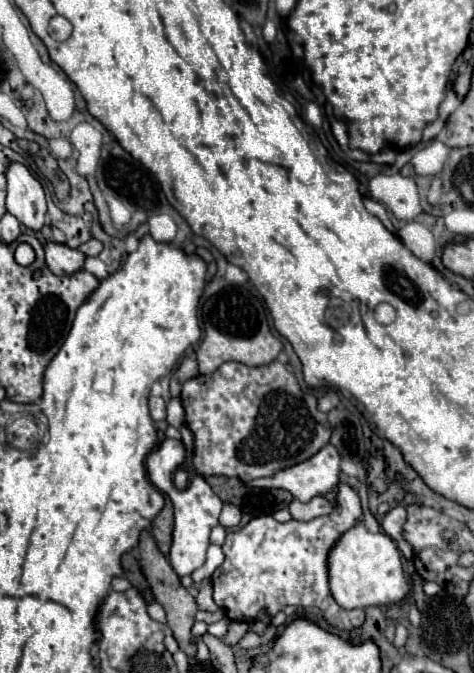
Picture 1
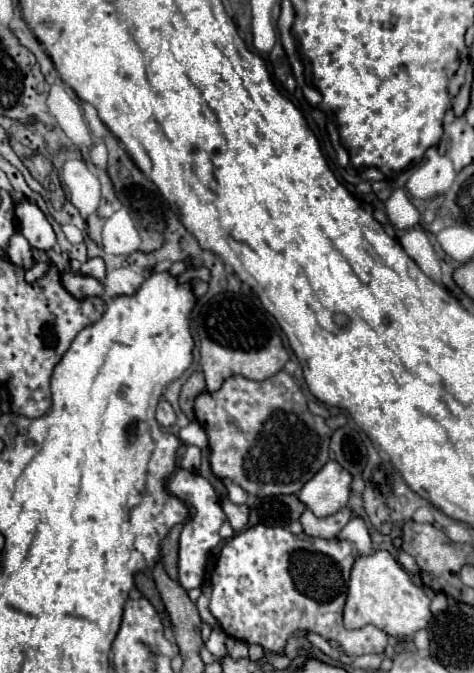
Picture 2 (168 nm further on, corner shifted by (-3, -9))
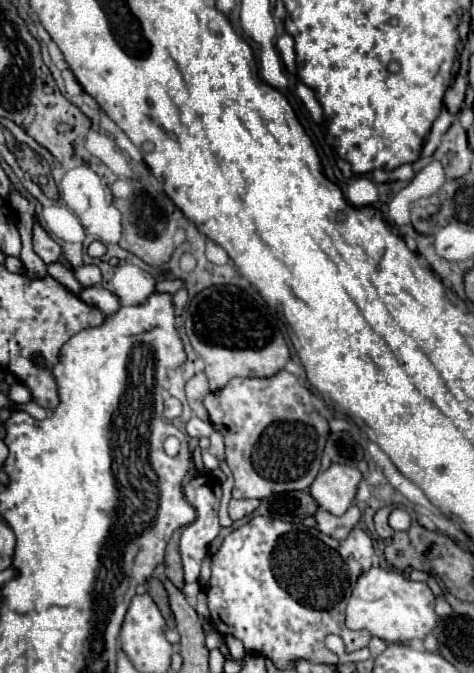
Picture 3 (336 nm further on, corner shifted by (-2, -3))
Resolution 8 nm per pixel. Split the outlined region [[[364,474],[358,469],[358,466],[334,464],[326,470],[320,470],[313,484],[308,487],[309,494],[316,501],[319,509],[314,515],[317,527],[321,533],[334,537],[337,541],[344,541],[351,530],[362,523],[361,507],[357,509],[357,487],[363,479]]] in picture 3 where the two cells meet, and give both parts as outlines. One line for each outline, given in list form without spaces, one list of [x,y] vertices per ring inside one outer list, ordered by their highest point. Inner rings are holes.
[[[330,465],[326,470],[320,470],[308,491],[320,509],[332,515],[344,515],[356,503],[355,494],[363,477],[357,465]]]
[[[357,503],[352,504],[349,510],[344,515],[332,515],[325,509],[318,509],[314,515],[317,527],[321,533],[334,537],[337,541],[344,541],[348,535],[351,534],[351,530],[358,527],[362,523],[362,511],[361,507],[357,509]]]

